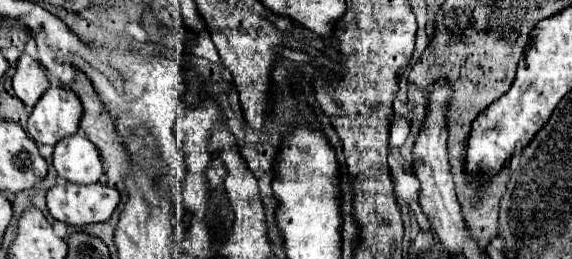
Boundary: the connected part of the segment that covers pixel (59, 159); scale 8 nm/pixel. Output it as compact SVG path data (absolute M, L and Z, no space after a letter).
M76 133L54 147L54 169L70 183L90 185L98 183L102 175L102 161L98 149L88 141L88 137Z

